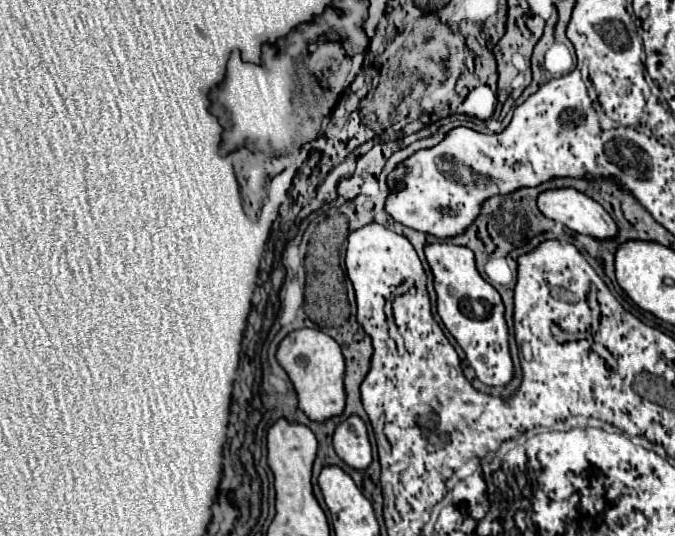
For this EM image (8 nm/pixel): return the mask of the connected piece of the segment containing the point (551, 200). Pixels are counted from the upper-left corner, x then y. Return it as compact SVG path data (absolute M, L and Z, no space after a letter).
M576 189L544 191L538 197L538 207L548 219L562 223L576 233L590 235L600 241L614 239L618 235L618 227L606 209Z

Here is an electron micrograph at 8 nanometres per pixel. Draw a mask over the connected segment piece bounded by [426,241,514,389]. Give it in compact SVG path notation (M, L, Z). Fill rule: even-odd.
M432 243L426 247L426 259L434 273L434 287L438 293L438 313L446 329L456 337L464 349L476 377L488 387L506 387L514 377L514 363L508 347L508 325L504 319L504 303L500 293L482 279L476 269L474 253L468 247L452 243Z

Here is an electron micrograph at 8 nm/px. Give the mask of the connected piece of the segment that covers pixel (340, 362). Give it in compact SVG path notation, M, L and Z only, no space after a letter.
M300 329L292 331L284 337L278 347L278 363L286 369L294 389L298 393L300 409L310 417L310 421L324 423L326 419L338 417L346 407L346 391L344 391L344 373L346 363L340 345L320 329Z

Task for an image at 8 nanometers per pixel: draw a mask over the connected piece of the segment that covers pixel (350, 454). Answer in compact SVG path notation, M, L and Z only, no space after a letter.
M352 415L336 427L332 437L338 457L356 471L366 471L372 463L372 447L368 441L366 425L360 417Z

